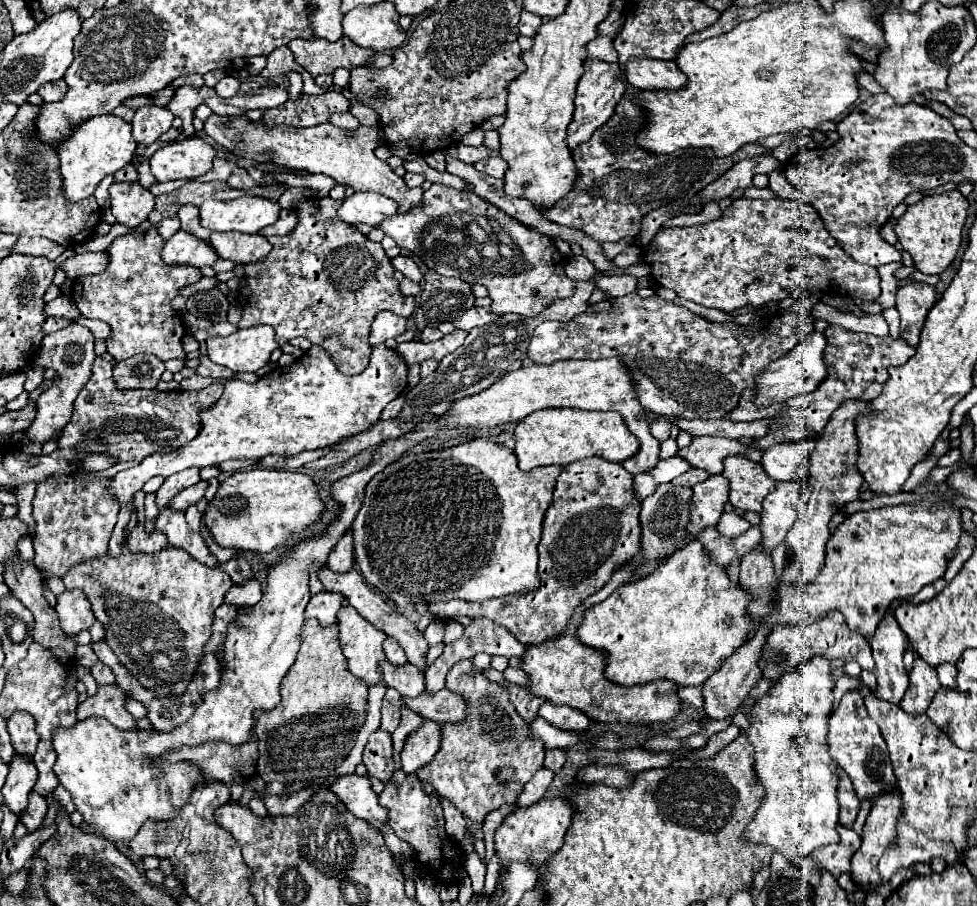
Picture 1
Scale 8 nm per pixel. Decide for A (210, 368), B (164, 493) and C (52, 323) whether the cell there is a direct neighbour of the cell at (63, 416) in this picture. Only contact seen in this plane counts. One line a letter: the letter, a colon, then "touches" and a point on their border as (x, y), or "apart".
A: apart
B: apart
C: touches (59, 330)

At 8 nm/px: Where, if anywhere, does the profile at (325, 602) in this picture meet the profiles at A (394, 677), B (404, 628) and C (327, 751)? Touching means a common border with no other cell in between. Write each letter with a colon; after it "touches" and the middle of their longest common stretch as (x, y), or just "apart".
A: apart
B: touches (336, 592)
C: touches (319, 624)

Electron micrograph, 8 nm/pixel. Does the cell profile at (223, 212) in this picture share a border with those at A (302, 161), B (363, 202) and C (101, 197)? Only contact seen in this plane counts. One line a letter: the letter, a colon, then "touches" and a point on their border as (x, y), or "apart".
A: apart
B: apart
C: apart

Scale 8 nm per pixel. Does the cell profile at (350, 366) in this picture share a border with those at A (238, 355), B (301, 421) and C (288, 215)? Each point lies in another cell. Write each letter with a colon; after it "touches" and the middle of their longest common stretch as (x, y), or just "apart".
A: touches (264, 324)
B: touches (336, 365)
C: touches (292, 229)

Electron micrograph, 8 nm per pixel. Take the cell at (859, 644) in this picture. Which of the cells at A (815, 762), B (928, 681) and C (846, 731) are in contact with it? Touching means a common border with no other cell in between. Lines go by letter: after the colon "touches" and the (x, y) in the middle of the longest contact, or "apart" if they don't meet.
A: touches (809, 660)
B: apart
C: apart

